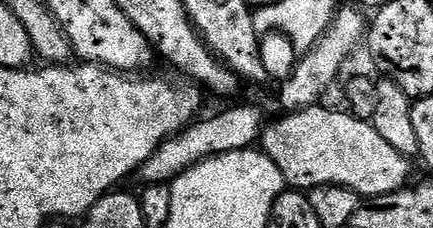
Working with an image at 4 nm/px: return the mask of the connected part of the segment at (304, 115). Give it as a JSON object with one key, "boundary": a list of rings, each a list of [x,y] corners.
{"boundary":[[[323,104],[296,112],[285,112],[277,121],[265,124],[262,152],[282,171],[293,190],[307,191],[319,185],[350,187],[361,198],[390,195],[409,184],[413,162],[404,157],[378,131],[371,121],[355,117],[351,111],[339,113],[323,109]]]}

